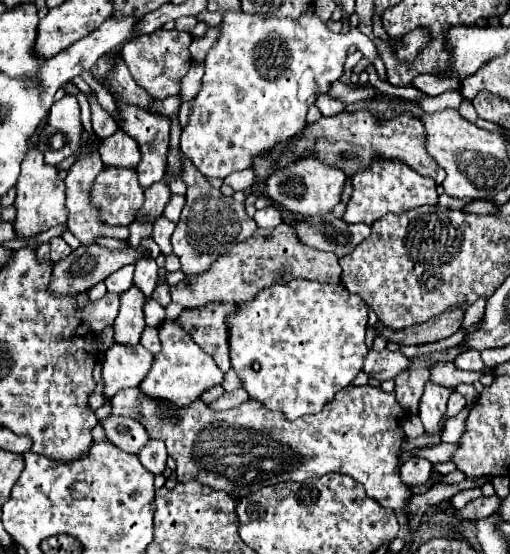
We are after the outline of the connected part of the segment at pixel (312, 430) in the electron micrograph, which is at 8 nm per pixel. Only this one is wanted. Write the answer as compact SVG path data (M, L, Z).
M364 385L364 387L346 387L344 391L340 391L340 395L336 395L336 399L332 401L332 403L328 403L326 407L324 407L324 411L320 411L320 413L316 413L316 415L306 415L306 417L300 417L300 419L296 419L296 421L288 421L288 419L284 419L278 411L266 411L266 407L260 407L260 403L256 403L256 401L246 401L246 403L242 403L240 407L234 407L234 409L228 409L228 411L212 411L212 409L208 409L208 405L206 403L202 403L200 399L198 401L194 401L192 405L188 405L188 407L174 407L174 405L162 405L160 401L150 401L146 395L142 395L138 389L124 389L124 391L120 391L116 397L112 397L112 413L114 415L124 415L124 417L132 417L132 419L136 419L138 423L142 423L144 427L146 427L146 431L148 431L148 435L152 437L152 439L160 439L160 441L164 441L164 445L166 445L166 449L168 449L168 455L172 455L174 457L174 461L176 461L176 475L178 475L178 481L192 481L192 479L196 479L196 481L202 481L202 483L206 483L206 485L210 485L212 489L222 489L222 491L226 491L228 495L232 495L234 499L242 499L244 495L248 495L248 493L252 493L254 489L250 489L250 485L272 485L272 483L276 483L276 481L304 481L304 479L314 479L314 477L322 477L322 475L326 475L326 473L332 473L332 471L336 471L336 473L344 473L344 475L350 475L350 477L354 477L358 483L362 483L364 485L364 489L366 489L366 493L372 497L372 499L376 499L382 507L390 507L390 509L394 509L394 511L404 511L406 515L408 515L408 511L406 511L406 499L412 495L410 493L410 489L408 487L404 487L404 483L400 481L400 475L398 475L398 457L396 457L396 453L400 451L400 445L402 445L402 441L404 441L404 431L402 431L402 425L404 425L404 421L406 421L406 411L400 407L400 403L396 403L396 397L394 397L394 393L384 393L380 387L370 387L370 385Z

